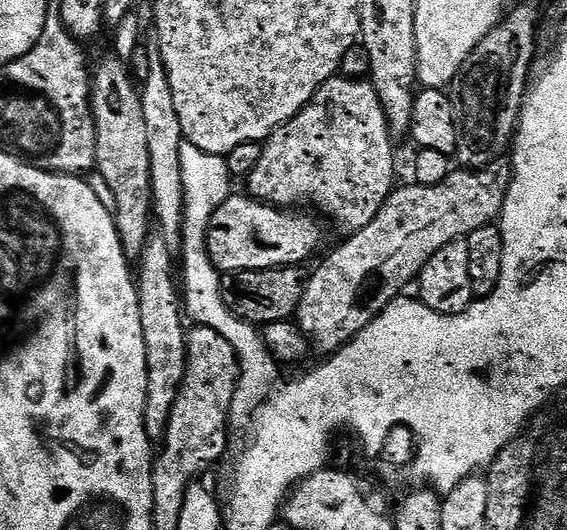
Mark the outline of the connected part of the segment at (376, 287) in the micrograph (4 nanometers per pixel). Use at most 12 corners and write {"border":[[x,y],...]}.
{"border":[[505,161],[399,185],[314,271],[296,321],[334,356],[444,244],[499,221]]}

